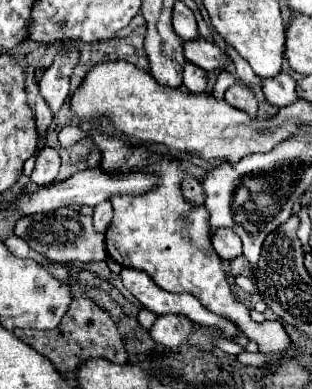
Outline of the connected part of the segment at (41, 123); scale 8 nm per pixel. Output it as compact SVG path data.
M42 98L36 100L34 104L34 114L36 114L36 130L38 130L38 138L44 138L46 130L52 124L52 112L50 108L46 108L46 102Z

